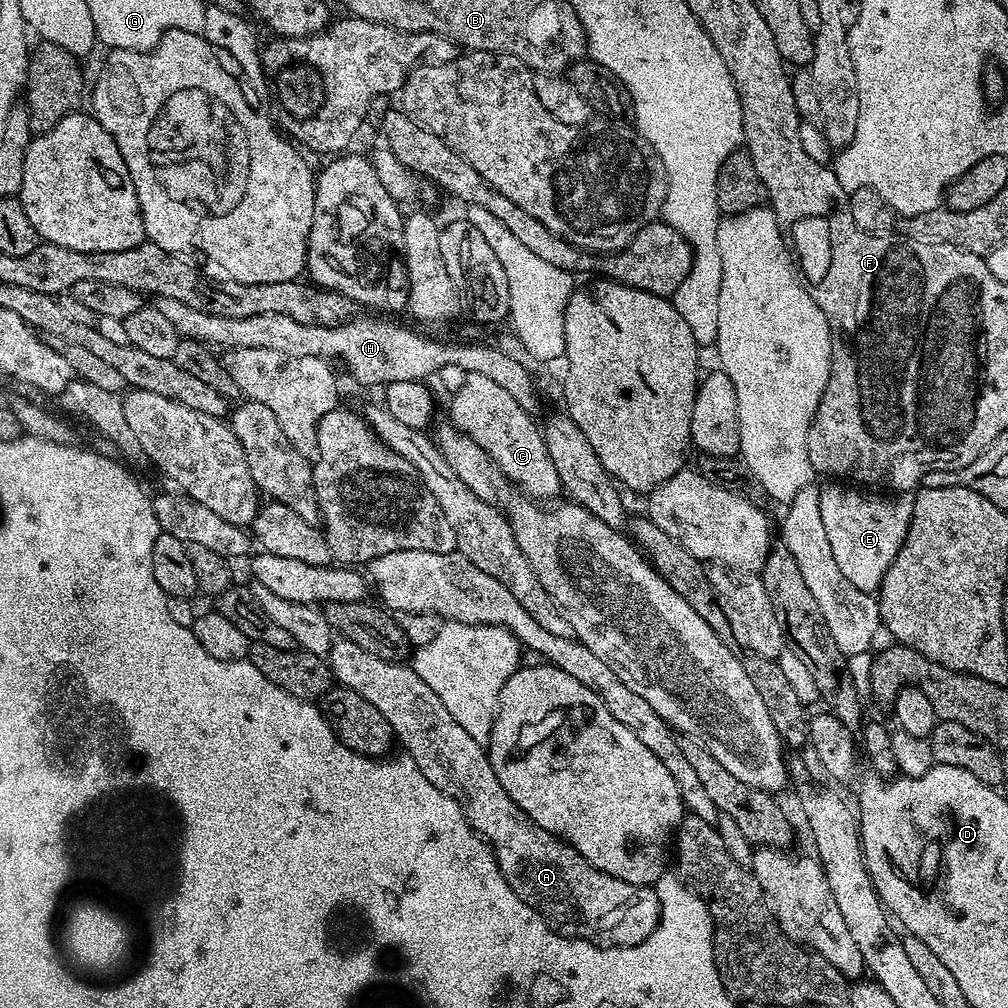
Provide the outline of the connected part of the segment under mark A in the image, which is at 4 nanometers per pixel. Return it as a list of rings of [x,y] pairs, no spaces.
[[[337,639],[332,649],[328,651],[326,663],[331,668],[335,683],[339,687],[354,690],[354,694],[362,694],[362,698],[366,698],[366,702],[370,702],[370,706],[374,706],[374,710],[378,710],[378,714],[386,718],[393,737],[408,747],[409,754],[413,756],[411,759],[421,777],[427,780],[431,787],[439,792],[445,792],[447,796],[456,800],[468,820],[468,825],[477,836],[486,841],[496,867],[500,869],[510,887],[520,895],[520,900],[530,905],[537,914],[557,929],[563,930],[571,924],[576,926],[578,922],[576,906],[580,906],[574,904],[576,898],[578,902],[582,902],[582,906],[586,898],[590,900],[590,896],[584,896],[586,892],[590,894],[590,890],[584,890],[586,878],[590,874],[584,868],[587,860],[578,855],[575,848],[564,843],[559,836],[553,836],[552,833],[542,830],[521,812],[519,806],[508,797],[506,790],[498,782],[494,766],[488,760],[485,745],[470,738],[470,734],[466,734],[466,730],[462,730],[462,726],[454,722],[446,706],[442,706],[438,694],[434,694],[434,690],[430,690],[430,686],[426,686],[426,682],[422,682],[422,678],[418,678],[416,671],[407,663],[378,658],[362,650],[362,646],[358,646],[353,640]]]

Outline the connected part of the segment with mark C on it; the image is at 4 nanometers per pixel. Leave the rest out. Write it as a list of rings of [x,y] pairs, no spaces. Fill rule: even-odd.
[[[470,372],[462,390],[451,393],[450,400],[452,400],[451,423],[459,432],[463,432],[478,444],[485,455],[496,465],[497,473],[509,485],[517,484],[521,488],[517,489],[525,497],[537,502],[552,502],[559,497],[556,495],[561,495],[558,470],[554,470],[554,462],[550,462],[550,454],[546,450],[541,425],[539,423],[536,425],[532,421],[535,420],[533,413],[522,410],[522,406],[518,406],[518,402],[514,402],[514,398],[510,398],[510,394],[506,394],[506,390],[502,390],[502,386],[498,386],[491,378],[482,378],[482,374]]]

